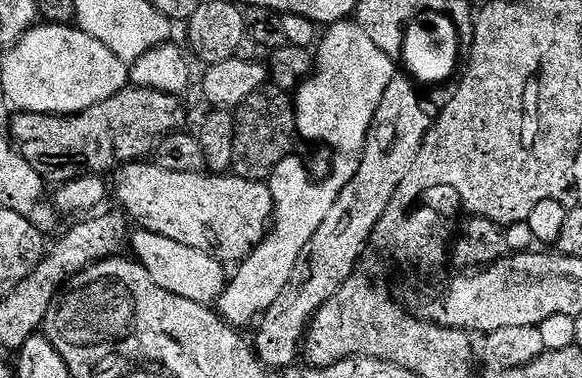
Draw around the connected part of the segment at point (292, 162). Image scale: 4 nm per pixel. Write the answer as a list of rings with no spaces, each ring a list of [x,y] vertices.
[[[354,20],[339,21],[324,33],[327,34],[324,37],[322,34],[317,45],[317,52],[313,57],[313,72],[299,86],[293,100],[299,128],[298,136],[302,140],[304,137],[307,141],[324,141],[335,152],[335,162],[331,165],[331,174],[320,185],[315,181],[311,182],[311,177],[307,174],[307,169],[303,166],[299,155],[286,157],[284,161],[277,163],[277,171],[273,171],[273,175],[269,178],[275,204],[275,216],[267,238],[247,256],[246,261],[236,268],[239,270],[236,271],[235,277],[233,273],[227,288],[215,303],[216,312],[229,325],[244,327],[243,325],[249,324],[251,320],[252,324],[257,315],[262,315],[267,310],[267,306],[277,300],[277,295],[281,295],[285,283],[289,283],[289,278],[293,275],[293,267],[297,267],[297,259],[305,243],[313,239],[317,227],[321,227],[325,215],[329,215],[333,203],[337,203],[337,195],[341,195],[345,183],[353,179],[363,158],[367,132],[373,123],[373,115],[381,103],[381,95],[385,95],[385,87],[389,87],[389,83],[397,76],[396,62],[389,55],[385,55],[385,51],[381,51],[381,47],[377,47],[377,43],[373,43],[373,39],[369,39],[369,35],[365,35],[365,31],[361,31],[361,27],[355,24]]]

